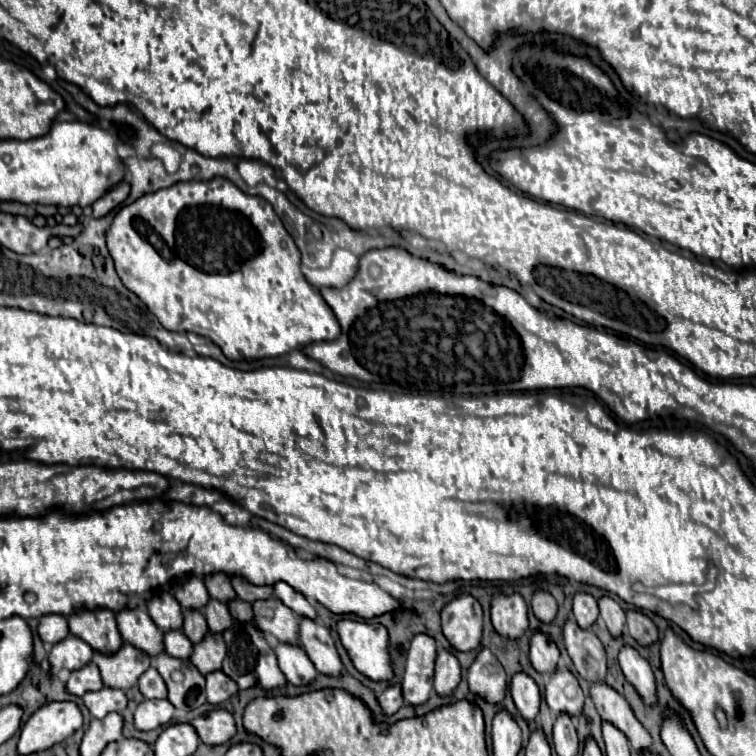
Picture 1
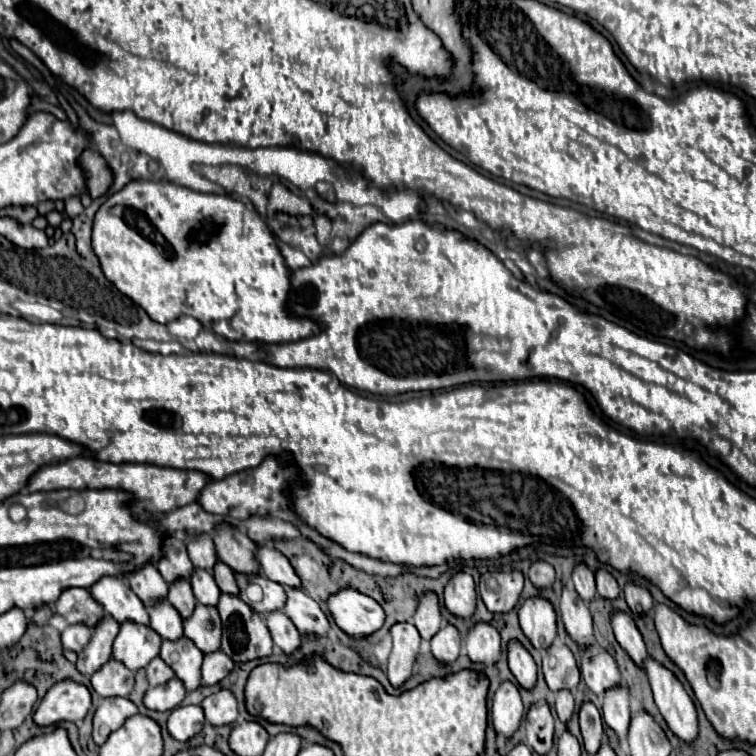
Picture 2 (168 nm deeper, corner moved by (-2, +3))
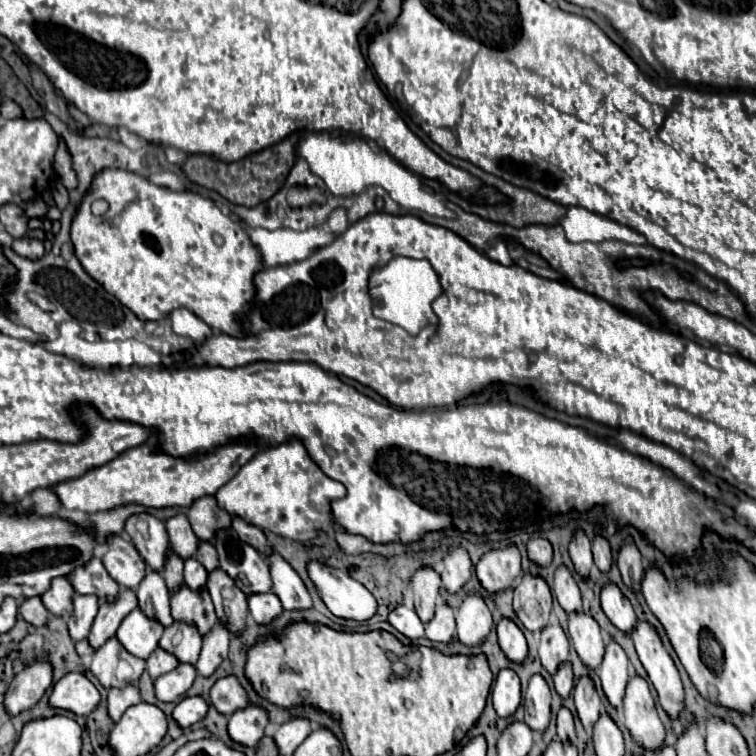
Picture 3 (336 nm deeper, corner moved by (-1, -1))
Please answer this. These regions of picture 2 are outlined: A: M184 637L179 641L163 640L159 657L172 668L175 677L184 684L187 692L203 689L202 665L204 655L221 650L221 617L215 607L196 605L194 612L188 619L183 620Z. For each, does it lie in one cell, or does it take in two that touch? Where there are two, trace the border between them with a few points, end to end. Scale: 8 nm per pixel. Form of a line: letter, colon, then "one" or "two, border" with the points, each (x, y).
A: two, border (185, 635), (194, 645), (203, 655)

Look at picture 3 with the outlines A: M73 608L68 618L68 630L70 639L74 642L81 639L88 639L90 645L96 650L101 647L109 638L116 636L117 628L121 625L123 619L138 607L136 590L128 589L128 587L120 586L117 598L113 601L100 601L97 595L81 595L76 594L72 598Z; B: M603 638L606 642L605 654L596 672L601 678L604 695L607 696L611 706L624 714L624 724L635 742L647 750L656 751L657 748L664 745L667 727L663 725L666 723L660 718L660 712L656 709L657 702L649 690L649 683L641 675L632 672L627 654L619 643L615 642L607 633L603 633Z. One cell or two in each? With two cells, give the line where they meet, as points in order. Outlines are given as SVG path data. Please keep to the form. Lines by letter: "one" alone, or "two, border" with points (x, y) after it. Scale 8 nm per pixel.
A: two, border (101, 601), (97, 605), (98, 609), (92, 620), (87, 637)
B: two, border (632, 672), (624, 688), (621, 710)

